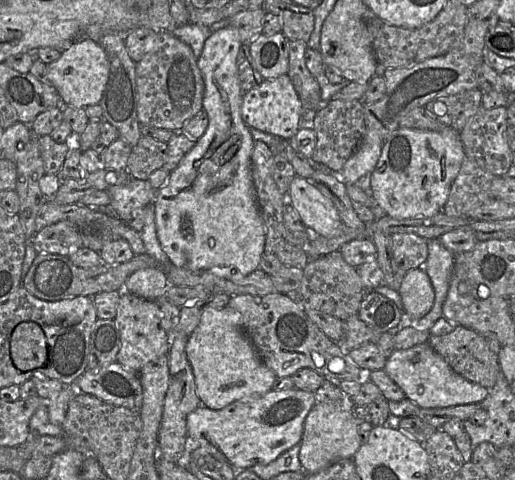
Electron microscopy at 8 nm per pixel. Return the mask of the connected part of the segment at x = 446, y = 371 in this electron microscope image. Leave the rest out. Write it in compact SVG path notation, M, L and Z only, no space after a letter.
M428 342L409 349L395 350L387 359L384 370L403 390L406 398L421 408L481 403L489 393L487 388L470 382L454 372L448 363L430 347Z

